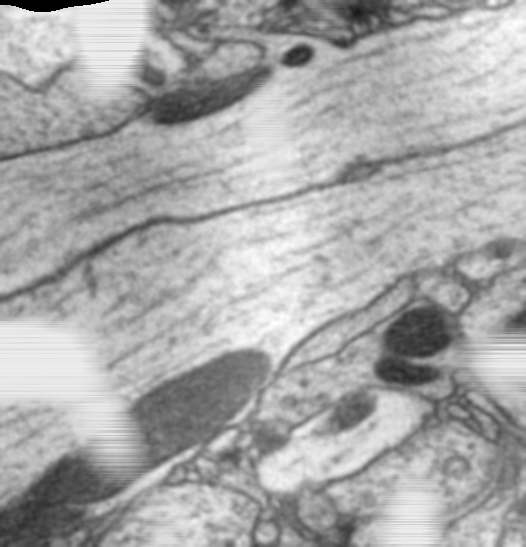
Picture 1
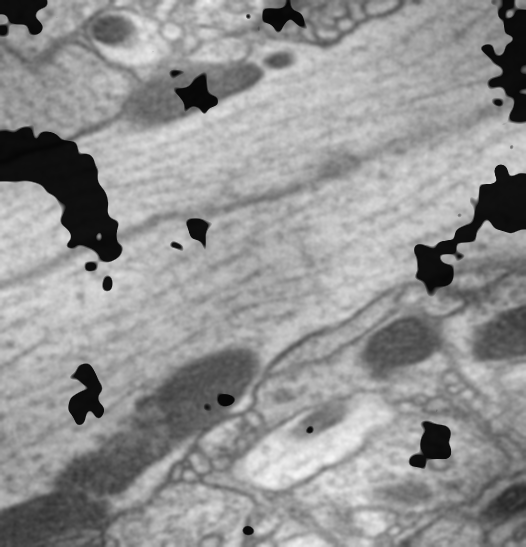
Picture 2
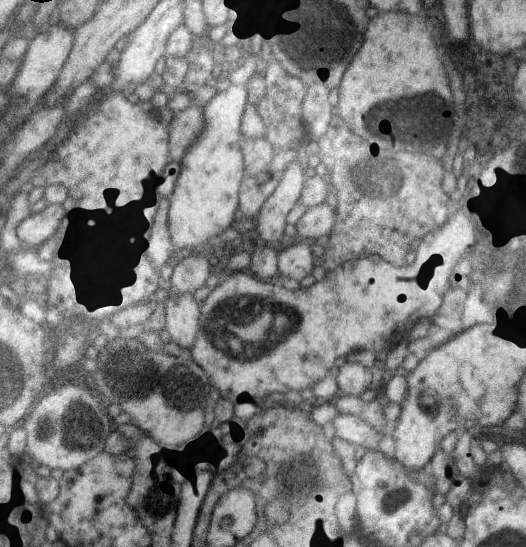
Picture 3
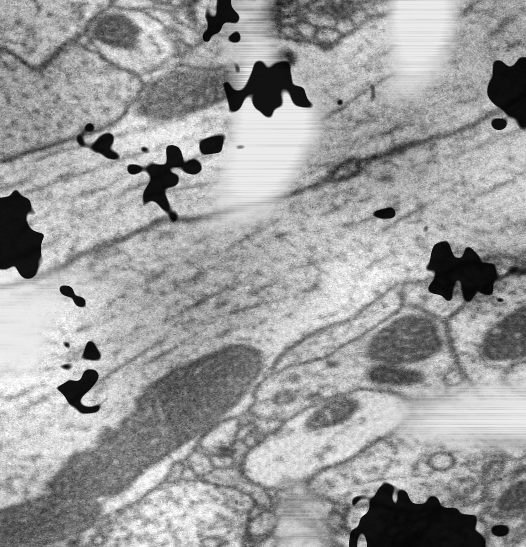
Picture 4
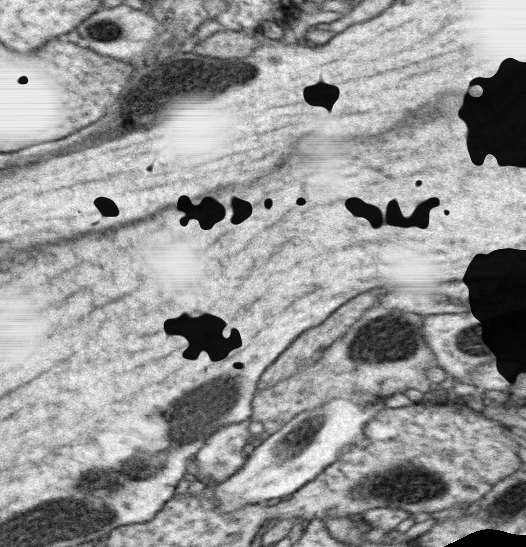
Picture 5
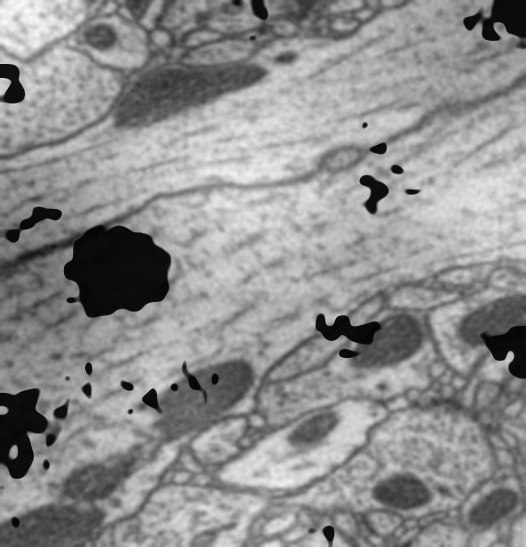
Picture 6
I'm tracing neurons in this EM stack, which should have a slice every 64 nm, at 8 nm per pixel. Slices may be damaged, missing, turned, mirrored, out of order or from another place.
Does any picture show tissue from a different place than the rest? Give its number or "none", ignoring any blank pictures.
3

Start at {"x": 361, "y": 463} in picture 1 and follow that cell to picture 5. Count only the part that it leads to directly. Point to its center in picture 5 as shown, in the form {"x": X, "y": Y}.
{"x": 285, "y": 460}

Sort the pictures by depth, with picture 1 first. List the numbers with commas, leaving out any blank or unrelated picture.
1, 4, 2, 6, 5

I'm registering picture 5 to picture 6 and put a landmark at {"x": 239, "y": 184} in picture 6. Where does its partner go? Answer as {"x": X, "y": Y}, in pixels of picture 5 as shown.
{"x": 238, "y": 190}

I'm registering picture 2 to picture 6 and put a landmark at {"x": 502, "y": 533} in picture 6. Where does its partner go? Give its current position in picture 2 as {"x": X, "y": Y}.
{"x": 517, "y": 529}

